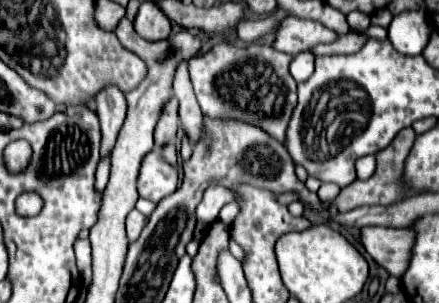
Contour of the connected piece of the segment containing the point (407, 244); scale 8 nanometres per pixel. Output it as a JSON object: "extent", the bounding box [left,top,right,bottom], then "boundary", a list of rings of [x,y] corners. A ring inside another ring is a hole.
{"extent":[362,228,416,278],"boundary":[[[362,228],[362,242],[366,252],[392,276],[402,278],[412,256],[412,242],[416,242],[416,230],[412,228]]]}

